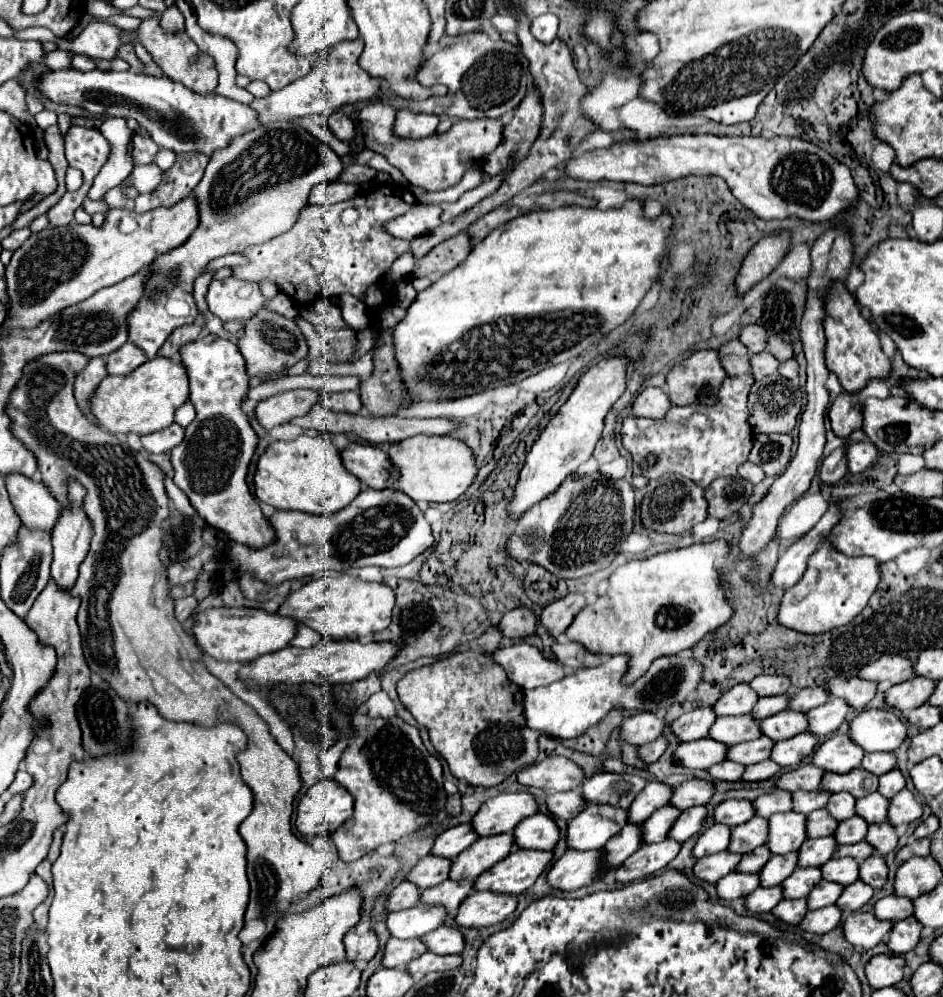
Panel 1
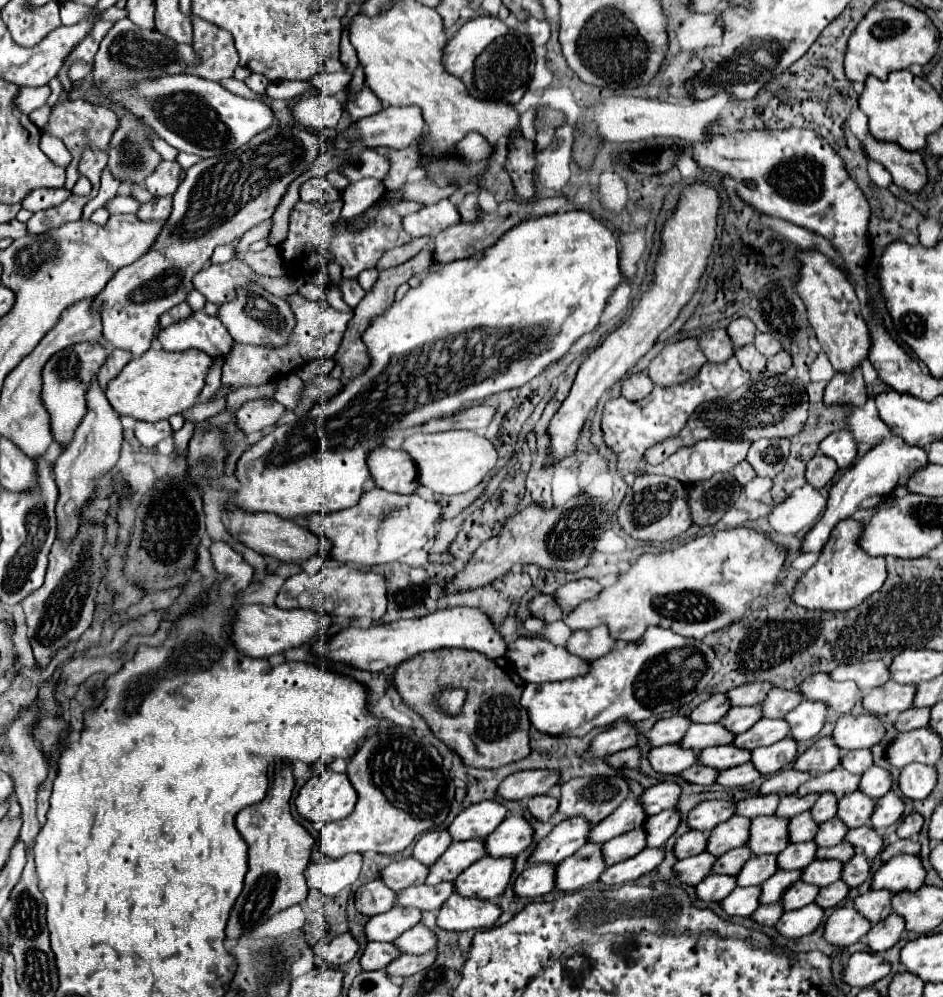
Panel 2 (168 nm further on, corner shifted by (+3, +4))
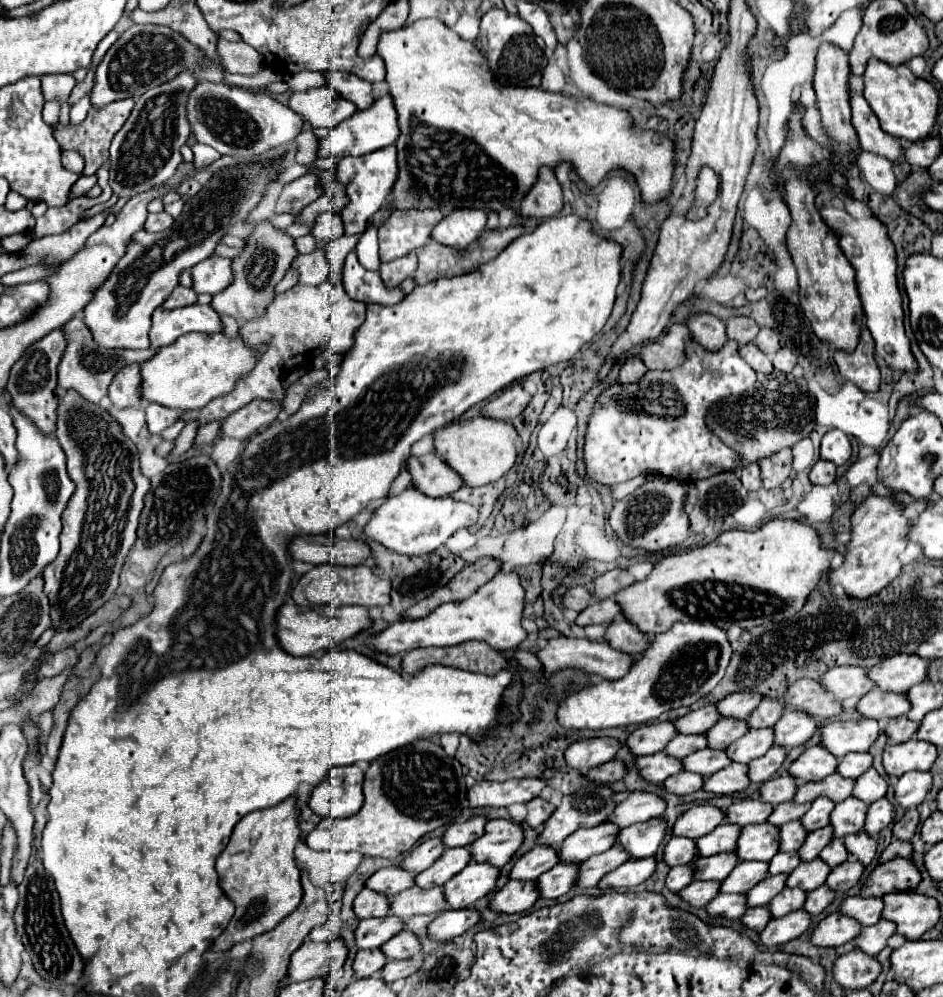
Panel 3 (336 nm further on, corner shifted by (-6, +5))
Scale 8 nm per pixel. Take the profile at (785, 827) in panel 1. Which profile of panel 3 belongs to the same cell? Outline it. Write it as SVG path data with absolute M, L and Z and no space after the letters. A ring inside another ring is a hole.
M772 823L742 827L738 837L740 861L770 861L780 851L780 829Z

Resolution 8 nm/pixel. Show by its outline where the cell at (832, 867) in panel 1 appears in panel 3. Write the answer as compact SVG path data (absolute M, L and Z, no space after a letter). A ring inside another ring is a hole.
M816 857L808 863L800 863L788 875L786 885L788 887L800 887L804 891L814 891L814 887L820 887L820 885L826 883L830 871L832 871L832 867L828 863L824 863L820 857Z

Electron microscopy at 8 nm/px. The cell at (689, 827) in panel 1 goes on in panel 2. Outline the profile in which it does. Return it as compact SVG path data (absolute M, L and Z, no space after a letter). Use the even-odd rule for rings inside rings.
M665 810L665 812L659 812L657 816L645 818L643 828L645 828L647 846L649 848L663 848L667 838L675 832L679 820L681 820L679 812L675 812L675 810Z

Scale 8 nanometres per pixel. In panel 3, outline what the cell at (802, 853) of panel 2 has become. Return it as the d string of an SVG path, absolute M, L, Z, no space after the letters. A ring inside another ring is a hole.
M792 851L792 853L778 853L774 855L774 859L770 861L770 869L768 869L768 875L778 875L778 873L792 873L798 865L800 865L800 855L798 851Z

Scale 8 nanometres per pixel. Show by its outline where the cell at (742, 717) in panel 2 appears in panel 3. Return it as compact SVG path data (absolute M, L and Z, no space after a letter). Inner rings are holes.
M724 717L710 731L706 731L708 747L710 749L726 749L730 743L734 743L736 739L740 739L742 735L746 735L748 729L750 729L748 721Z

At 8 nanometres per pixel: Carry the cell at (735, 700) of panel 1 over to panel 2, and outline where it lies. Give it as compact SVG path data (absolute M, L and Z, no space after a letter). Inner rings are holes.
M713 694L709 700L701 702L691 714L689 714L689 720L693 724L713 724L713 722L719 722L727 710L729 710L729 700L725 694Z

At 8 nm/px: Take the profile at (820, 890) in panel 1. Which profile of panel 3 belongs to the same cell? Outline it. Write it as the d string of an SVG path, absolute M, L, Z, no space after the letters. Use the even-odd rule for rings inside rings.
M786 887L782 893L776 895L776 899L770 901L770 911L772 911L772 917L782 917L782 915L788 915L790 911L796 911L796 909L802 909L806 903L806 891L794 887Z

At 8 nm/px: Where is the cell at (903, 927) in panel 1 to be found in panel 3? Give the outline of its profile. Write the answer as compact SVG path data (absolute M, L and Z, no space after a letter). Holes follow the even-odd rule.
M880 919L876 925L862 927L862 933L858 935L856 945L858 945L858 949L862 949L864 953L876 957L876 955L886 947L888 939L890 939L894 933L896 933L894 923L890 923L890 921L886 921L886 919Z

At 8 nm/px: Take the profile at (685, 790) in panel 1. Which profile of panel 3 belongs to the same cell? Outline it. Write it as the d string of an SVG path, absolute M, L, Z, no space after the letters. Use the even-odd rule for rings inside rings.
M634 791L618 803L618 811L614 811L614 819L610 821L618 823L618 827L628 827L652 817L660 817L664 811L666 801L660 795L650 791Z

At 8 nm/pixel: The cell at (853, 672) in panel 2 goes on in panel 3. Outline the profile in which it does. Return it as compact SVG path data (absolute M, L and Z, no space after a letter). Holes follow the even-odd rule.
M832 667L820 681L838 701L848 697L862 697L876 687L862 667Z

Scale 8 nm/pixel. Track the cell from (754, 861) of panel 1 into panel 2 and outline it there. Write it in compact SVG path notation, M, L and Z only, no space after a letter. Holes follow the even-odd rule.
M747 846L733 848L733 850L729 850L729 852L725 852L723 856L717 858L717 864L713 864L713 874L735 876L743 868L743 864L747 862L749 856L751 856L751 852L749 852Z

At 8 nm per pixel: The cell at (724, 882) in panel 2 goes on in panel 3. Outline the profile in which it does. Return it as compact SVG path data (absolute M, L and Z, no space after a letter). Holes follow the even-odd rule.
M694 881L680 891L680 897L694 907L706 907L720 893L720 885L718 881Z

